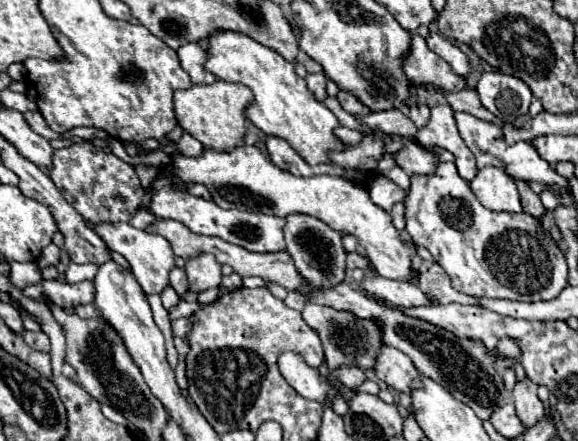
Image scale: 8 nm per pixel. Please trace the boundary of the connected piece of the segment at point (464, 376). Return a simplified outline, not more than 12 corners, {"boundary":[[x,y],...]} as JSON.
{"boundary":[[349,283],[311,301],[379,327],[487,421],[507,391],[479,339],[411,319]]}

